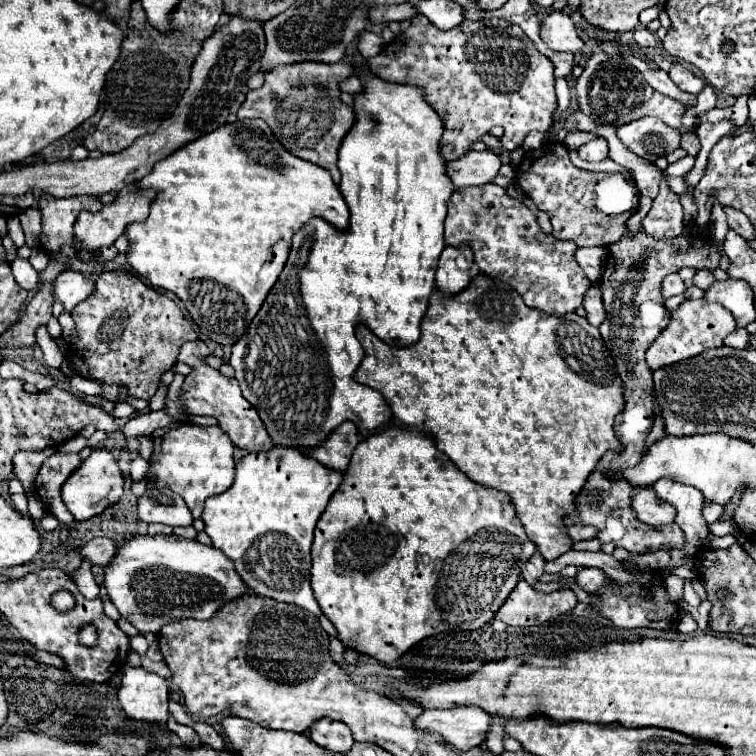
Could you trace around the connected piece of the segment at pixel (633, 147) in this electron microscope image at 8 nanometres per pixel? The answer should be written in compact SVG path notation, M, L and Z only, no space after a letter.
M641 118L633 120L633 124L623 124L617 128L619 140L637 156L655 162L661 156L667 156L675 148L679 148L681 134L661 120Z

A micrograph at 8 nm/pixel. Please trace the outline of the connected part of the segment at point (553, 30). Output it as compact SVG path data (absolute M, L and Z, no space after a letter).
M551 12L541 24L541 40L559 52L581 52L585 48L583 38L579 38L575 24L567 12Z

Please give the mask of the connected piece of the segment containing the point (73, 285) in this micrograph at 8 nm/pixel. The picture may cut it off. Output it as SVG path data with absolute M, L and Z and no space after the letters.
M65 270L53 282L53 296L55 300L63 302L65 310L71 312L77 302L85 300L93 292L93 282L85 280L79 272Z

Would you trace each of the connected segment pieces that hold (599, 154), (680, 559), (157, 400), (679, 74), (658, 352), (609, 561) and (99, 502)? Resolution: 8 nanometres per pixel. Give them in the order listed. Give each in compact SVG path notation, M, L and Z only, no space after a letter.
M595 138L587 144L583 144L579 150L577 150L579 158L581 160L587 160L587 162L601 162L609 156L609 150L607 150L607 140L605 138Z
M669 478L657 480L653 484L653 490L661 500L669 502L677 510L675 522L679 524L679 528L685 532L685 538L687 538L685 550L673 550L671 552L673 558L665 568L669 570L669 568L683 566L693 558L697 548L701 548L705 538L709 536L707 522L701 516L701 508L703 508L705 498L697 488L669 480Z
M161 381L159 382L159 388L156 392L156 394L150 399L149 407L151 411L157 411L164 407L165 401L168 392L168 386L163 386L161 384Z
M673 64L671 70L669 70L669 76L683 92L689 92L689 94L697 94L697 92L701 92L705 88L705 82L699 76L695 76L689 68L681 66L681 64Z
M705 298L701 300L685 300L677 310L671 312L671 320L667 328L655 338L655 342L645 352L645 360L651 370L661 366L669 366L691 356L697 356L709 348L721 348L723 340L737 328L733 314L719 304L709 304Z
M565 552L563 556L559 556L553 562L545 564L545 572L561 572L565 566L575 564L575 566L597 566L601 570L605 570L613 580L617 580L619 584L633 584L637 580L637 574L627 570L623 566L623 562L615 560L613 556L605 554L605 552Z
M97 448L81 462L81 466L61 486L61 498L75 520L89 520L101 514L109 504L115 504L123 494L123 472L119 470L113 454L105 448Z

